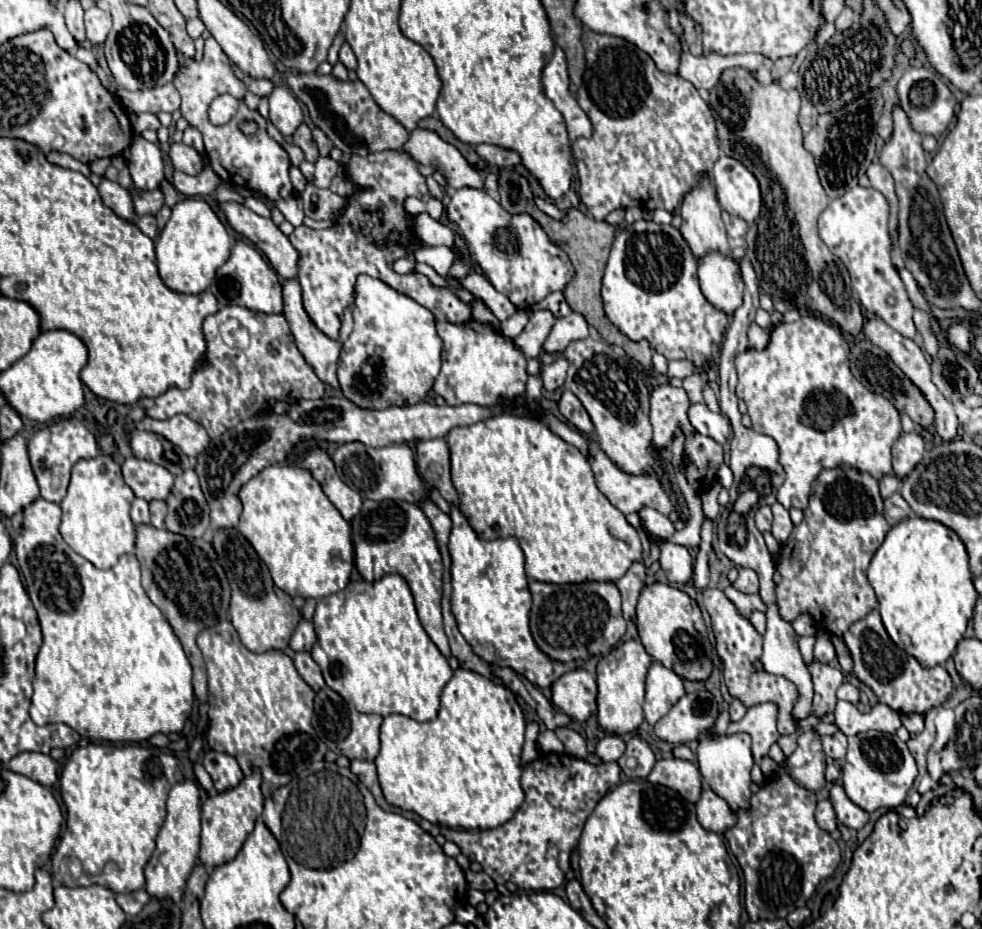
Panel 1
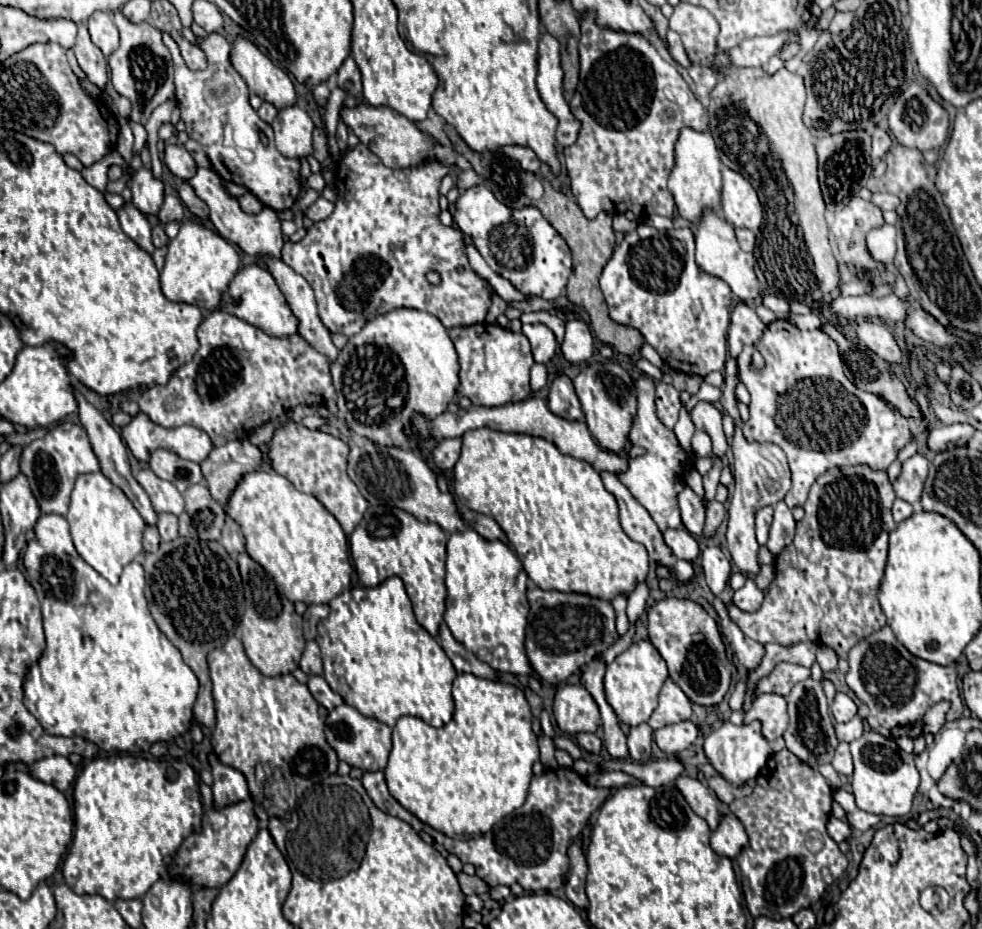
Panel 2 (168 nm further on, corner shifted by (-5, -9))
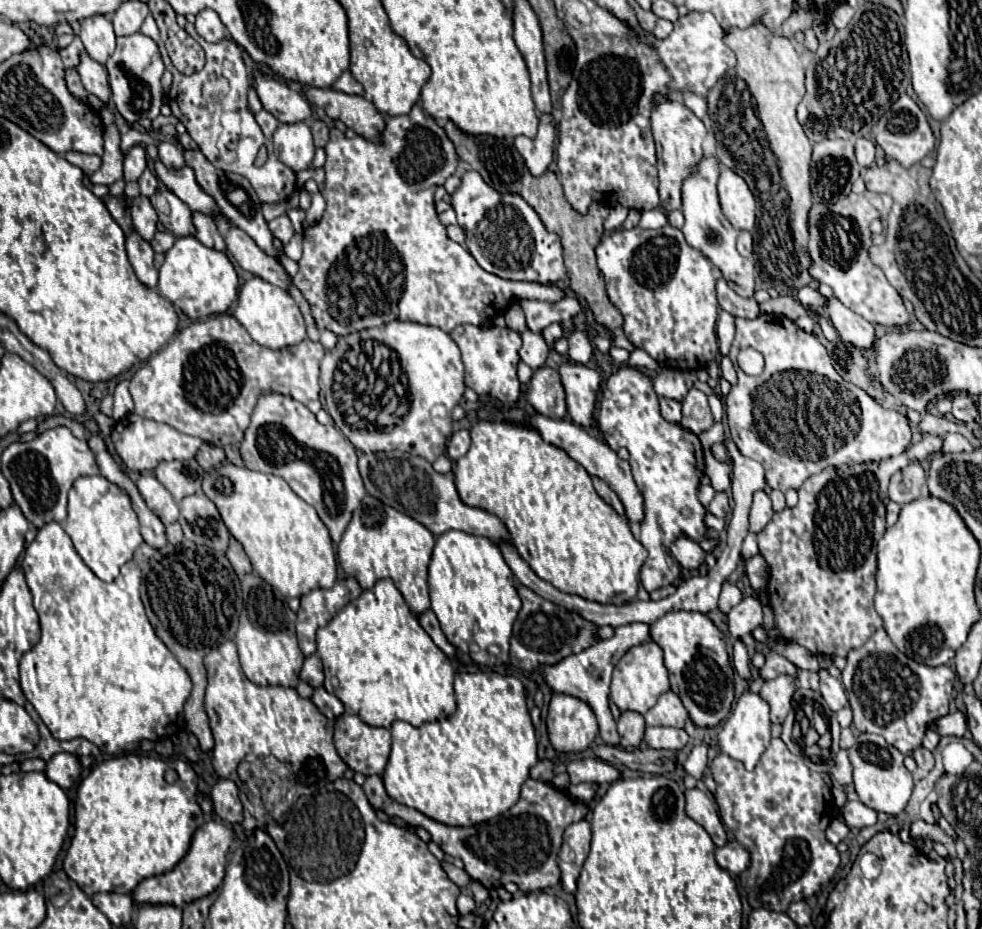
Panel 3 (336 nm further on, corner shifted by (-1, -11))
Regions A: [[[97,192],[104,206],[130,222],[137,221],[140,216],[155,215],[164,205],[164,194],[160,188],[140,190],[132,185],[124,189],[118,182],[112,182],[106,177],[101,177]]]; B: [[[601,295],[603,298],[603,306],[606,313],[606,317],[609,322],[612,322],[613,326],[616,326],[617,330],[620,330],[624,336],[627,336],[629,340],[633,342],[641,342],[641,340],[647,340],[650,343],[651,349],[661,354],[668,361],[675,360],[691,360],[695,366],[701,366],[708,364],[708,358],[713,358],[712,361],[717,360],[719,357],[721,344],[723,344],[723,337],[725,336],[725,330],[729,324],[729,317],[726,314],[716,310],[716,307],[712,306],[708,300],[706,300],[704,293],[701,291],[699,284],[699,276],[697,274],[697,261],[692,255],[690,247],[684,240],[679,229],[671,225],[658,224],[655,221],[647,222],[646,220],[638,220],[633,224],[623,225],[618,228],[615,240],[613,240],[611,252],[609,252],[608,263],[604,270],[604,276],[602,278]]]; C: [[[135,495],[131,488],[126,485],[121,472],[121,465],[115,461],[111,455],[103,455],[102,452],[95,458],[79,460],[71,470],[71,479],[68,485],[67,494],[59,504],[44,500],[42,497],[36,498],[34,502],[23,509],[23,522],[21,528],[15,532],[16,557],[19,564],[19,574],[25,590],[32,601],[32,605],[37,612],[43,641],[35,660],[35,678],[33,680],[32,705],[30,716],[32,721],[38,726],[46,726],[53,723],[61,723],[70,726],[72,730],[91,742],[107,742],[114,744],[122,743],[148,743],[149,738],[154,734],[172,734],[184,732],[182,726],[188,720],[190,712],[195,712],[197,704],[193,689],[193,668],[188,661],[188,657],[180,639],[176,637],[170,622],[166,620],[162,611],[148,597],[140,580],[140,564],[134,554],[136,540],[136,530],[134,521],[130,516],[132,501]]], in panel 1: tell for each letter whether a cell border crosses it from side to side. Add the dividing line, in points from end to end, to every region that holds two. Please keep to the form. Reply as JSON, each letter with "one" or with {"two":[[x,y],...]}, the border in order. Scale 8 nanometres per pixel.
{"A":{"two":[[128,189],[133,211],[137,216]]},"B":"one","C":{"two":[[59,504],[58,530],[62,539],[93,565],[110,569],[124,553],[127,554]]}}

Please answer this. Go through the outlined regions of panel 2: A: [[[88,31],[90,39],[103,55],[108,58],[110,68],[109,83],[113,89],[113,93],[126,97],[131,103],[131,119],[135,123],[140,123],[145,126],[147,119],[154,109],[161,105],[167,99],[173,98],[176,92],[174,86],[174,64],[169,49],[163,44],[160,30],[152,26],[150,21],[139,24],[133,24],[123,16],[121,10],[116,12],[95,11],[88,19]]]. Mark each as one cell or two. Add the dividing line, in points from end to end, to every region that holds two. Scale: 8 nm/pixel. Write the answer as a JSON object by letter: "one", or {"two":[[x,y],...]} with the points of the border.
{"A":{"two":[[113,13],[112,17],[119,35],[119,42],[117,48],[108,58]]}}

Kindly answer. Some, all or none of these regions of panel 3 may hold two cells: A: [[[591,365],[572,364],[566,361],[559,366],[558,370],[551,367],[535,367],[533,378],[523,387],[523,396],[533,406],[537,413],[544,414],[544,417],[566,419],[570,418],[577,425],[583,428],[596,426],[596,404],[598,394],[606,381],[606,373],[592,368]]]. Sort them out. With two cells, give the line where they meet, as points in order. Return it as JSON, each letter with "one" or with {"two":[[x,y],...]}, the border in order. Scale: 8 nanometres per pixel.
{"A":{"two":[[558,370],[564,389],[568,417]]}}

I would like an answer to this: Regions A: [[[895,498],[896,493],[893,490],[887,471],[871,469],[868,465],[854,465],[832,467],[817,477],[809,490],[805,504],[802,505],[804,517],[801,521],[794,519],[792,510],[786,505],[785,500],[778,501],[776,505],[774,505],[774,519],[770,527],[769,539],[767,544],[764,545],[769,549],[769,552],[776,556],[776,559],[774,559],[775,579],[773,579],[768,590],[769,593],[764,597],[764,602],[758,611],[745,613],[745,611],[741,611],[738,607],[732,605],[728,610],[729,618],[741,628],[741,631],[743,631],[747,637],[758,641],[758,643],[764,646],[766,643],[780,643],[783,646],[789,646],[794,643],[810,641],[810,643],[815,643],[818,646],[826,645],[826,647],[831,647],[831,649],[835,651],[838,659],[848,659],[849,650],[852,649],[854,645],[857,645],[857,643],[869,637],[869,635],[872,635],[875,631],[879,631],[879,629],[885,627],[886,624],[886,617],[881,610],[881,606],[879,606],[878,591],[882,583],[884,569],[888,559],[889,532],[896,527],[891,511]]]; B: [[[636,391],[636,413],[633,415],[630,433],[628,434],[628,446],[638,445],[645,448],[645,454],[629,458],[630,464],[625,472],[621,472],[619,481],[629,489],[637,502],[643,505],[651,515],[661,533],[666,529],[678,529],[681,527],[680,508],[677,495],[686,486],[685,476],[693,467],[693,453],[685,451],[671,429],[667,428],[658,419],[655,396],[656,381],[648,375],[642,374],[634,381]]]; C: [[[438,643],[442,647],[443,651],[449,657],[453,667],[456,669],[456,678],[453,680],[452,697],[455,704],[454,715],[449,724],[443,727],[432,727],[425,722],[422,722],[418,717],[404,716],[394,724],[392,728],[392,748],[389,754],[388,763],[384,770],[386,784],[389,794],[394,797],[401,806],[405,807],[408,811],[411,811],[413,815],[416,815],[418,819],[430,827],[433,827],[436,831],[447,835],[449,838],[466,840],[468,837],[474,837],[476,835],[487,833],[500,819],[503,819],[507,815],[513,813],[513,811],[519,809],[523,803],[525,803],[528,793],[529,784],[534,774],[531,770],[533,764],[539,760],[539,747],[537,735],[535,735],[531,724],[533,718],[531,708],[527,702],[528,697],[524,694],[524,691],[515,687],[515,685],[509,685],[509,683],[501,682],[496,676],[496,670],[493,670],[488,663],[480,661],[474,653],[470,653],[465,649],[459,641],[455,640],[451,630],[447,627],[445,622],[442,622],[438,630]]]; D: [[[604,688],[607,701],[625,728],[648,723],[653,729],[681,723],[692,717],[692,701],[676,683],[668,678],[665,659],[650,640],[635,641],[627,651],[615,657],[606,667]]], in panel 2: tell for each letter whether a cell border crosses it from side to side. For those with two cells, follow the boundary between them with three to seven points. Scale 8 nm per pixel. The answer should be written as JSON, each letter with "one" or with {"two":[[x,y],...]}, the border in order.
{"A":{"two":[[796,521],[791,541],[776,556]]},"B":"one","C":{"two":[[456,674],[458,672],[466,672],[497,680]]},"D":{"two":[[667,677],[658,692],[656,706],[646,722]]}}

